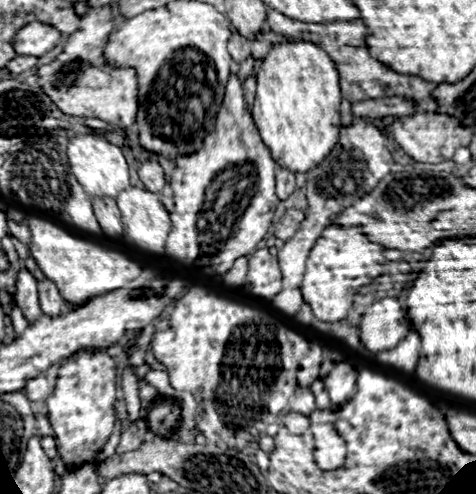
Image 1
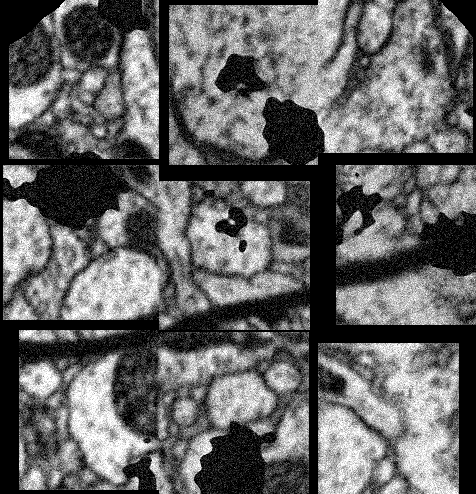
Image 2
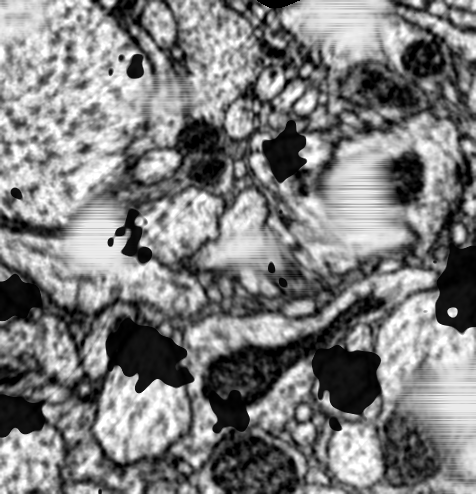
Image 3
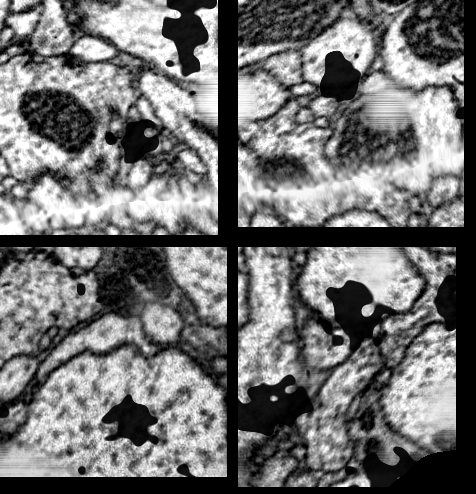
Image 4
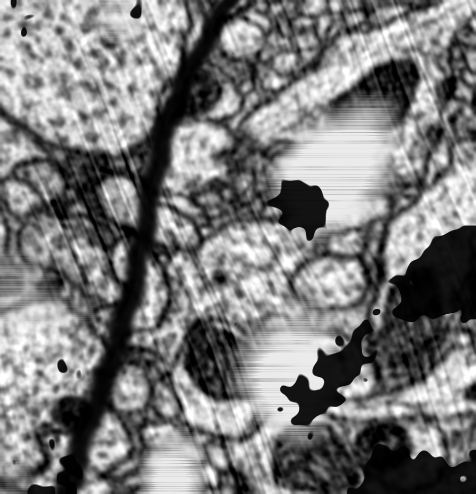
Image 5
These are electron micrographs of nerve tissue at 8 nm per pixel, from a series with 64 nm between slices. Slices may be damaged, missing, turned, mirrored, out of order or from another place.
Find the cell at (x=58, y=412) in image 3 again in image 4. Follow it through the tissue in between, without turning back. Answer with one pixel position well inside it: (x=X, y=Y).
(x=400, y=330)

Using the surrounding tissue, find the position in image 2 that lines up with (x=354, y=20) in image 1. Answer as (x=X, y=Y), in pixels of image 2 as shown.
(x=23, y=285)

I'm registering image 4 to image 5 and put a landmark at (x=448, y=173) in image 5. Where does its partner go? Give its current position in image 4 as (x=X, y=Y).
(x=104, y=41)

